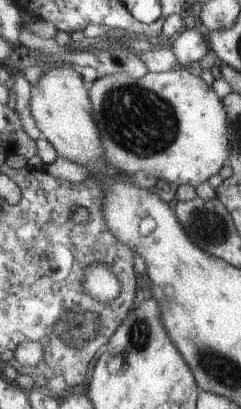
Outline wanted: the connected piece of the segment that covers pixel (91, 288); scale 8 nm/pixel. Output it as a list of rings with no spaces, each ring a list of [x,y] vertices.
[[[93,261],[86,266],[82,285],[91,298],[102,303],[117,300],[122,291],[119,277],[103,261]]]

